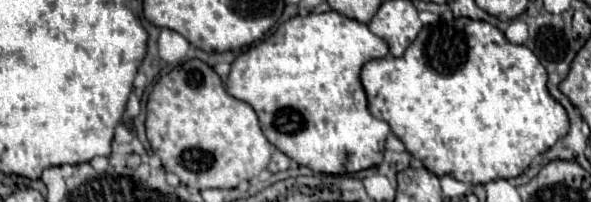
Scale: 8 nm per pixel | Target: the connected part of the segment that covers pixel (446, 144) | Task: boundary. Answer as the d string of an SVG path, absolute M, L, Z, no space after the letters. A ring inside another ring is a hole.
M458 17L454 19L452 23L446 23L446 21L438 21L436 25L428 25L424 27L416 41L406 49L406 53L402 57L382 57L382 59L372 59L368 61L364 67L362 67L362 85L366 89L366 95L368 95L368 107L370 107L370 113L376 117L376 119L384 119L392 133L406 145L408 153L412 153L412 157L420 159L424 163L424 167L432 173L436 173L438 177L444 177L444 175L452 175L456 177L458 181L464 181L464 183L472 183L472 185L478 185L478 183L488 183L488 181L494 181L494 179L514 179L518 175L522 175L530 161L536 157L536 155L542 155L546 153L560 137L564 137L570 129L570 121L568 121L568 115L564 111L564 107L548 93L548 87L546 87L546 81L548 81L548 73L546 69L540 65L538 57L526 47L526 45L514 45L510 43L504 33L486 23L486 21L472 21L468 17Z

